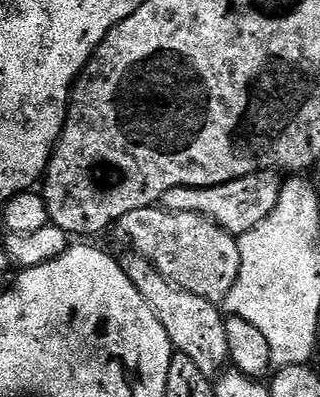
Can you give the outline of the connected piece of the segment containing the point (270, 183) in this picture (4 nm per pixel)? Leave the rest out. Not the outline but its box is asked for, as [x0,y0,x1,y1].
[161,171,284,236]

